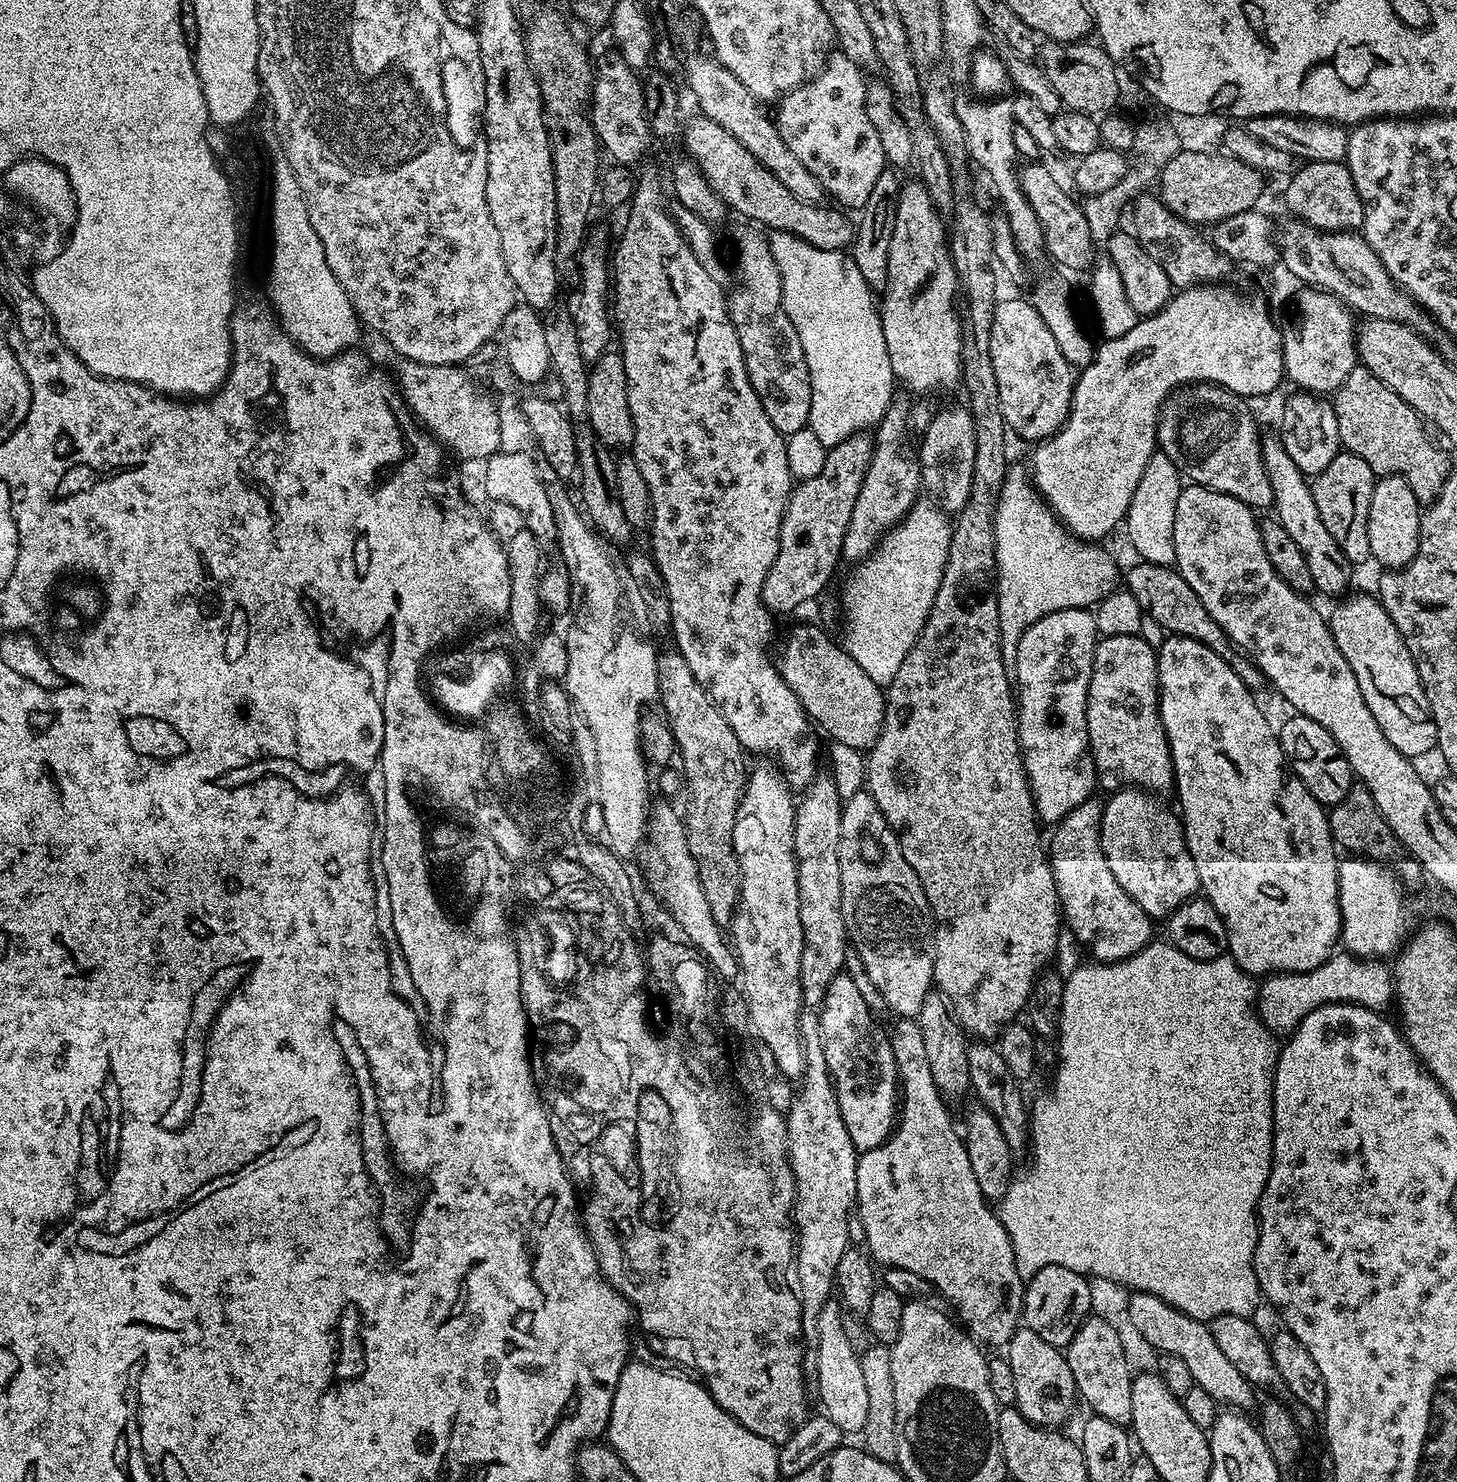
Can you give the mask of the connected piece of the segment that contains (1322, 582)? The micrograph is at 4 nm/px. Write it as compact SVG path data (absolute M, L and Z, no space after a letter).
M1275 435L1272 436L1263 437L1260 449L1264 455L1264 469L1274 490L1272 502L1275 519L1279 520L1282 526L1286 526L1286 534L1290 534L1290 538L1294 538L1294 543L1306 554L1310 574L1314 574L1316 592L1339 597L1349 591L1348 583L1352 580L1353 565L1349 564L1342 554L1338 542L1334 542L1330 530L1322 526L1322 518L1318 518L1318 506L1314 506L1314 494L1309 477L1302 475L1298 466L1294 466L1294 458L1286 454L1284 441Z

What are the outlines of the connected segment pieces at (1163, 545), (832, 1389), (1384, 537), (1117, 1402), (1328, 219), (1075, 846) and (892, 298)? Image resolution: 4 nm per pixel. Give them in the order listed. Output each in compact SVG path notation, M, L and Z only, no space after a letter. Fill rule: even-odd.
M1157 450L1143 471L1138 490L1134 492L1128 514L1125 516L1124 528L1128 530L1128 538L1141 561L1166 566L1175 563L1174 515L1183 485L1177 467L1169 462L1164 452Z
M829 1299L818 1314L818 1382L814 1392L820 1395L819 1411L838 1426L844 1434L863 1433L868 1412L866 1386L864 1385L860 1354L855 1353L842 1326L845 1309L841 1301Z
M1381 476L1377 479L1374 494L1370 494L1368 533L1372 560L1380 563L1381 569L1404 568L1416 557L1420 545L1421 515L1422 506L1418 498L1414 498L1414 490L1410 490L1410 482L1406 482L1406 478Z
M1089 1315L1073 1334L1073 1340L1066 1347L1066 1355L1079 1399L1088 1403L1087 1411L1102 1418L1110 1418L1110 1422L1115 1424L1131 1425L1134 1414L1134 1369L1126 1362L1126 1350L1122 1350L1122 1342L1114 1326L1110 1326L1110 1322L1101 1316Z
M1310 160L1301 163L1291 173L1290 179L1292 181L1284 188L1284 204L1296 215L1293 217L1297 221L1320 228L1323 232L1356 232L1363 229L1362 198L1358 194L1358 186L1354 186L1347 163Z
M1095 799L1082 802L1066 818L1055 825L1050 840L1050 863L1056 892L1060 895L1062 920L1081 945L1092 947L1097 961L1115 964L1138 954L1153 939L1154 921L1118 886L1118 878L1110 874L1100 845L1100 812Z
M905 183L900 189L897 218L894 219L888 287L882 296L880 321L893 377L912 392L948 392L962 380L962 320L958 310L956 314L958 285L952 249L946 234L944 238L944 226L945 221L924 185Z

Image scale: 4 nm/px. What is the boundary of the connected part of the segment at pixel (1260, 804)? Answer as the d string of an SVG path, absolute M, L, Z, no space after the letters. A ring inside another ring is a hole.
M1169 635L1164 645L1159 645L1156 654L1158 666L1158 682L1160 683L1160 717L1162 726L1166 730L1166 738L1172 755L1172 774L1174 777L1174 793L1180 799L1179 815L1184 825L1186 846L1190 850L1190 858L1194 858L1194 867L1200 875L1200 887L1203 895L1218 910L1218 918L1226 926L1228 939L1228 952L1236 965L1243 972L1253 978L1265 978L1273 973L1306 972L1326 963L1337 951L1341 943L1340 938L1340 887L1338 874L1340 873L1340 860L1338 845L1332 838L1332 831L1328 825L1328 812L1312 797L1310 790L1292 772L1287 758L1280 745L1280 737L1275 727L1268 725L1260 704L1255 700L1253 689L1244 685L1242 678L1234 674L1234 670L1210 646L1202 646L1194 638Z

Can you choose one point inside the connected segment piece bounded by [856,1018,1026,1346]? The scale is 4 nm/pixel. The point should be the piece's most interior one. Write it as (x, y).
(922, 1210)

